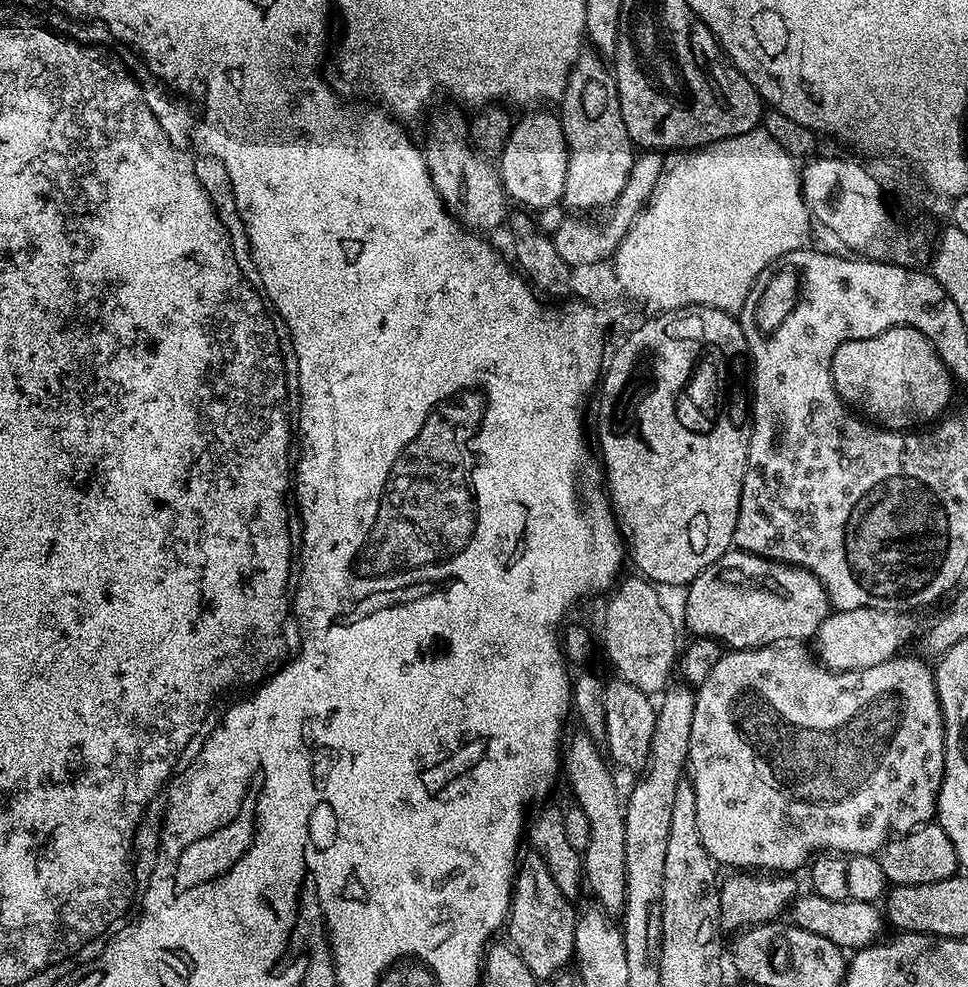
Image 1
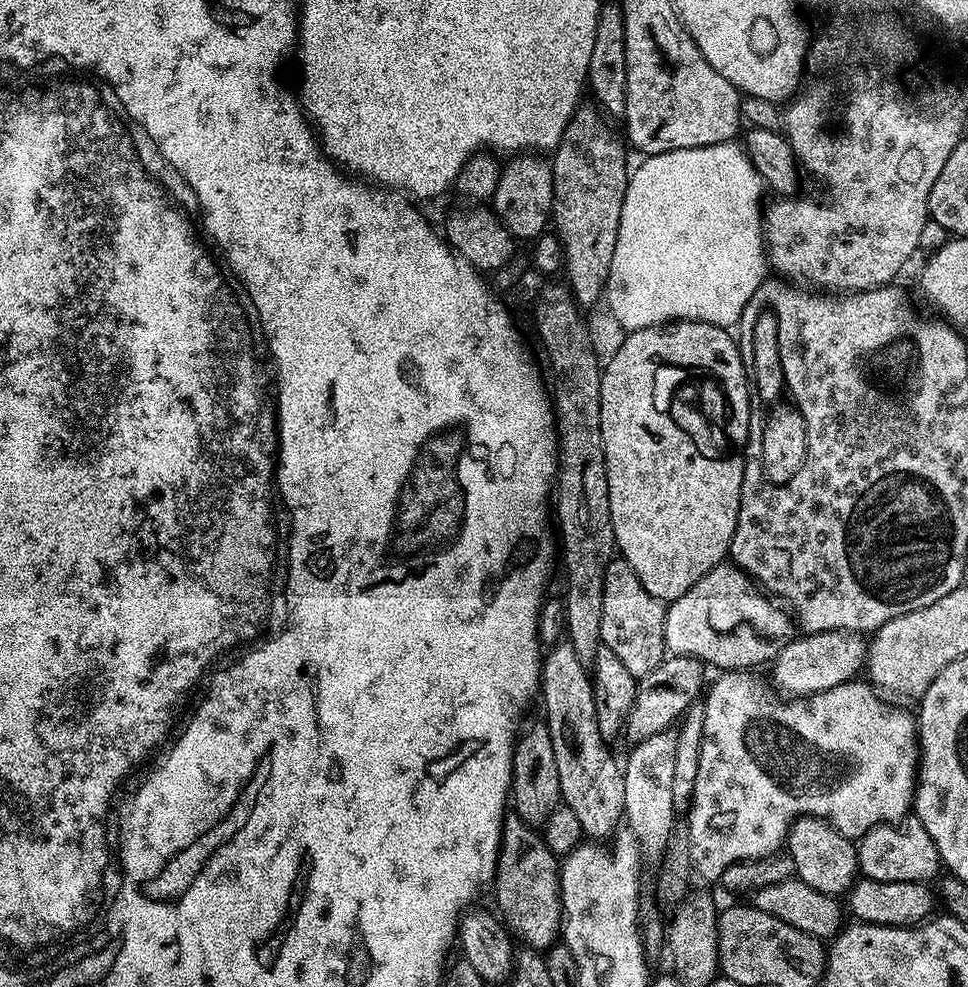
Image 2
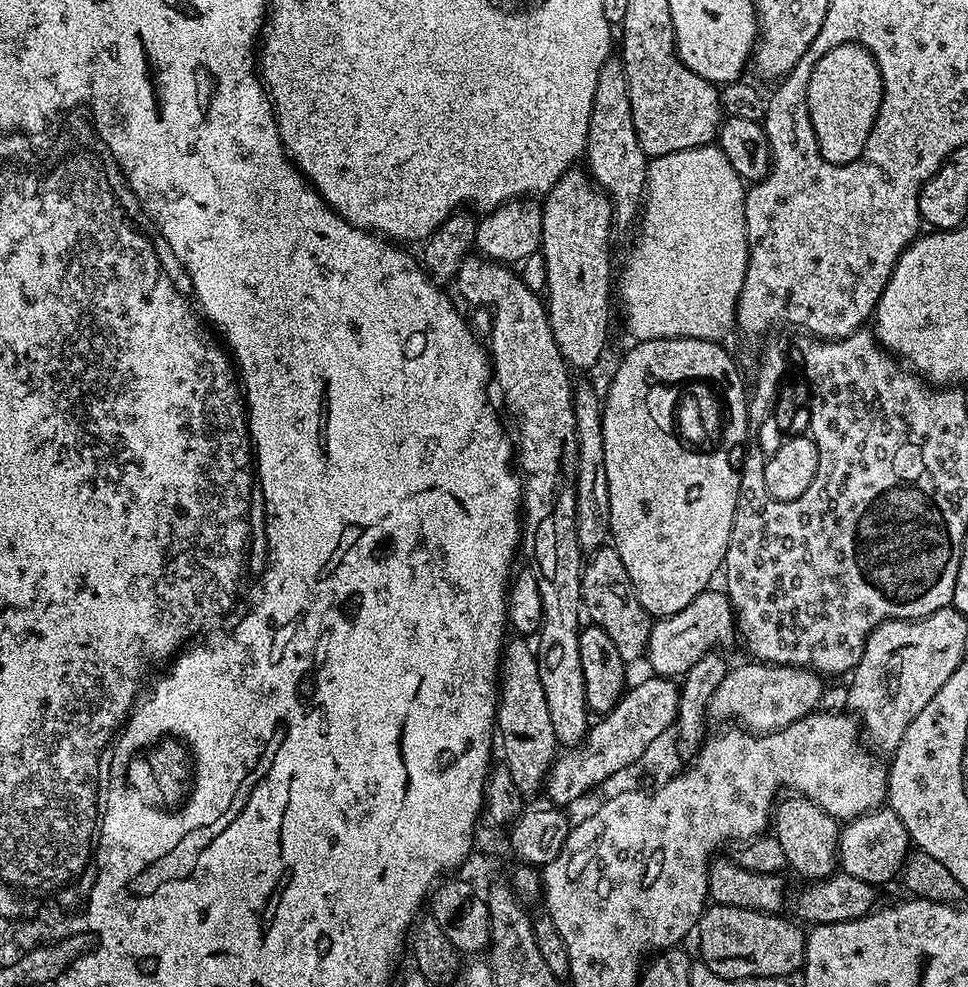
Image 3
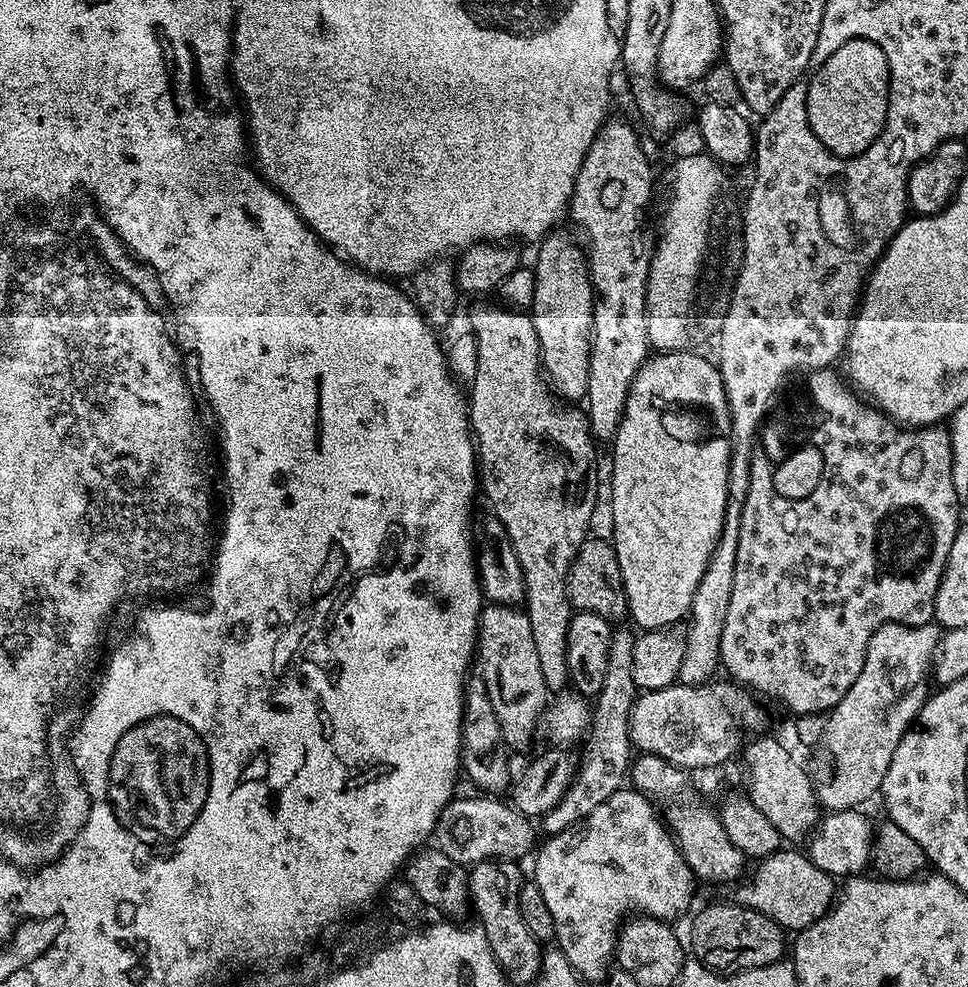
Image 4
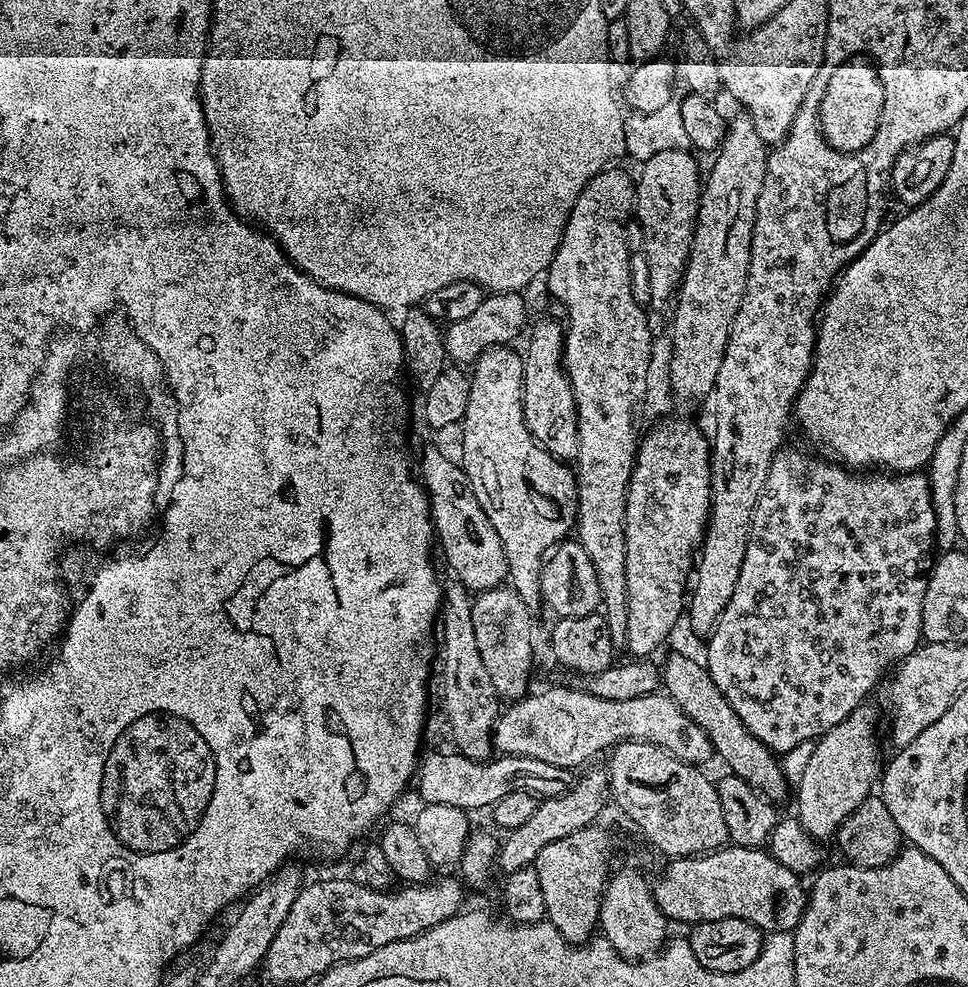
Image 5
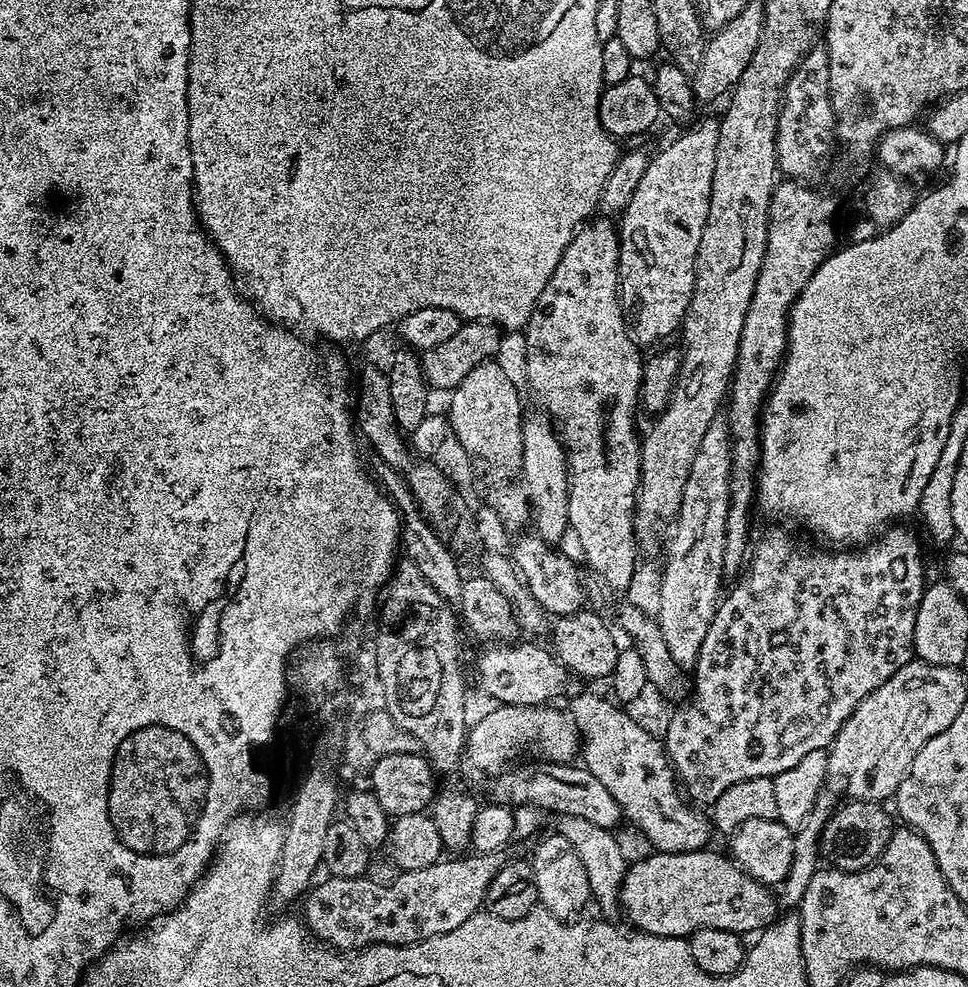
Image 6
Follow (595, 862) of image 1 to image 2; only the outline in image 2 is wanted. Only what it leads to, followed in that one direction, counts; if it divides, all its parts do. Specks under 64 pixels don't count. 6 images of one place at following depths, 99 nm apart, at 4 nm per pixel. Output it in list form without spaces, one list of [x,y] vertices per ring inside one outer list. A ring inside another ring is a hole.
[[[559,642],[547,649],[540,665],[539,695],[544,696],[543,723],[548,726],[548,733],[554,746],[554,763],[558,766],[558,786],[560,799],[574,810],[575,817],[581,822],[583,835],[588,838],[611,837],[621,827],[626,806],[626,782],[621,761],[612,757],[609,741],[602,738],[598,730],[598,714],[594,702],[594,690],[589,671],[582,666],[574,646],[569,642]]]

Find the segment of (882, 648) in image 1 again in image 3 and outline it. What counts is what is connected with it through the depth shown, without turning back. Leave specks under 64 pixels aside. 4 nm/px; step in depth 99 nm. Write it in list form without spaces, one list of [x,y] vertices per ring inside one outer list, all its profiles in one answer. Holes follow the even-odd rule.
[[[747,662],[729,667],[722,686],[714,690],[711,715],[737,716],[739,723],[753,734],[776,732],[796,720],[809,716],[821,707],[825,677],[821,673],[795,664]]]

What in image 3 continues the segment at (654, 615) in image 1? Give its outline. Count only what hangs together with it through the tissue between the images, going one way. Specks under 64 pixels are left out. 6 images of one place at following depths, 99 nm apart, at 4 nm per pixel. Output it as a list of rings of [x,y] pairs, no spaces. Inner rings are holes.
[[[614,546],[599,548],[587,557],[580,573],[580,602],[586,609],[587,619],[610,634],[625,662],[632,662],[639,656],[641,659],[647,653],[654,620],[642,602],[638,602],[630,574],[626,574],[626,566],[622,566],[622,558],[618,558],[618,550]]]

